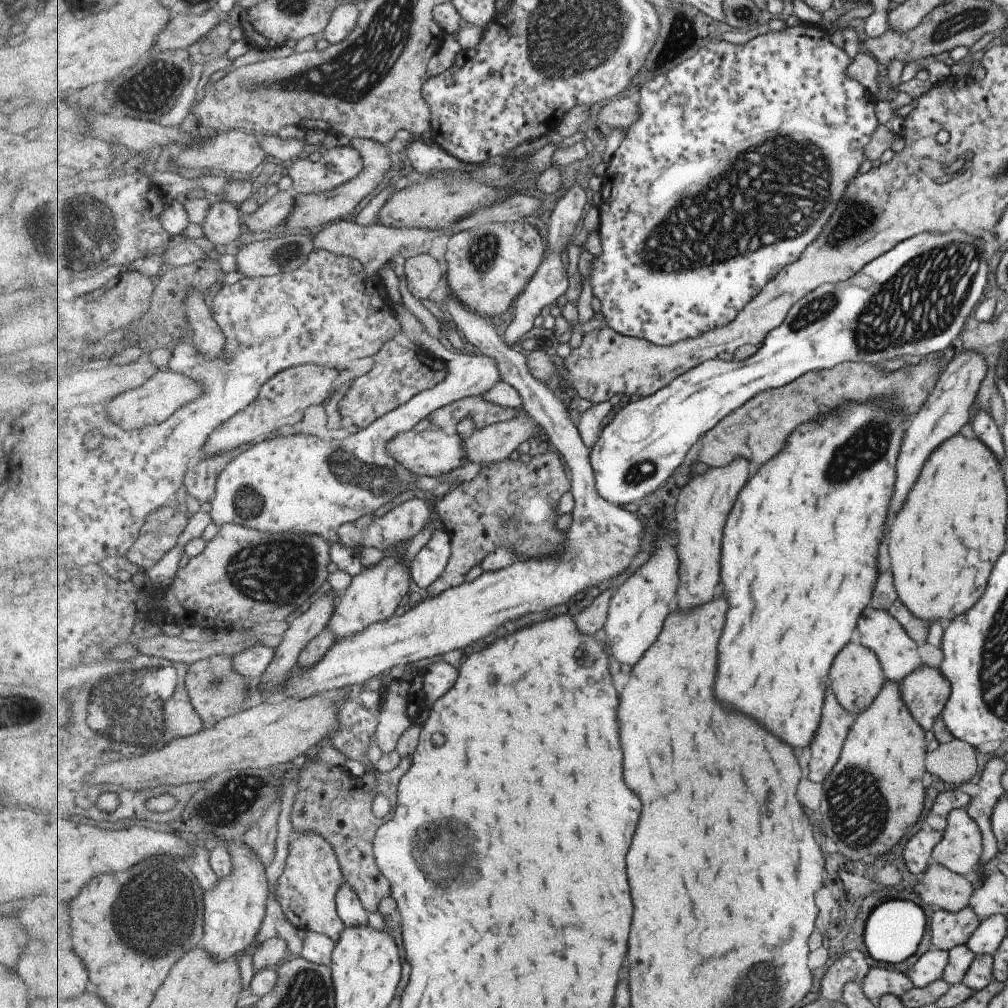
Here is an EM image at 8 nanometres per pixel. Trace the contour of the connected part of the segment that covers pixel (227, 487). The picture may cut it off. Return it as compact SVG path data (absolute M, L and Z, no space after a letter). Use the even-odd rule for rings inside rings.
M393 303L393 308L402 322L402 336L409 343L427 347L446 364L448 375L443 382L421 391L371 426L342 440L327 441L314 434L285 430L274 439L243 446L219 475L215 496L211 500L213 523L220 528L236 524L269 534L310 534L331 540L344 525L379 512L383 504L395 500L395 496L404 490L411 490L419 480L419 475L413 475L390 455L388 442L394 436L415 428L441 407L465 397L483 395L501 382L500 368L493 357L451 352L437 338L425 332L423 322L419 322L415 314L396 303Z

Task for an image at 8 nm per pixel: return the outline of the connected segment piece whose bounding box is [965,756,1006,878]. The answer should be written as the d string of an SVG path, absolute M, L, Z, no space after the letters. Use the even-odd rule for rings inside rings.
M993 756L988 759L979 774L977 780L977 794L970 796L969 802L965 806L967 814L975 821L979 832L981 833L981 854L978 862L978 875L981 878L984 875L983 864L995 856L998 851L996 840L990 827L990 814L994 804L1005 795L1000 785L1001 773L1006 769L1006 763L1001 757Z

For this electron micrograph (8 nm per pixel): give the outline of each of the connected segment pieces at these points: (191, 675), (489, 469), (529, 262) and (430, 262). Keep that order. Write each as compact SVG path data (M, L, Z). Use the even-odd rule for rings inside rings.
M222 654L193 663L186 676L187 693L193 706L203 720L216 724L250 706L247 700L248 692L252 689L251 684L250 678L242 677L234 671L231 656Z
M546 452L545 454L535 455L529 461L521 462L516 457L509 458L497 464L490 464L481 469L481 474L471 481L465 481L453 488L441 499L433 502L435 512L443 524L443 528L452 540L452 555L443 571L427 592L429 598L442 595L445 591L460 587L465 582L465 576L475 564L481 564L491 553L498 548L507 547L513 549L519 556L519 560L542 561L549 556L553 558L555 554L563 552L563 542L567 538L567 530L557 528L559 515L559 502L563 494L572 490L573 480L569 478L562 455L558 452Z
M492 222L451 236L445 253L448 290L469 310L497 322L504 319L509 306L516 302L517 298L526 290L545 260L543 258L545 256L543 237L544 235L541 234L537 225L523 222Z
M425 253L415 257L406 257L405 279L409 292L419 300L429 298L443 280L443 270L439 262Z

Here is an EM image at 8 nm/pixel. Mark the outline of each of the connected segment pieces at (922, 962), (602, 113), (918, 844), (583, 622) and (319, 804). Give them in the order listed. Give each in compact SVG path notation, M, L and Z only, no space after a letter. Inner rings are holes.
M931 946L921 954L914 964L906 969L907 978L913 987L924 987L941 976L944 964L947 962L947 951Z
M637 97L622 98L607 103L598 110L597 114L588 116L588 119L579 128L591 120L598 120L612 126L612 129L626 128L628 132L630 126L640 117Z
M923 827L905 841L905 846L902 847L902 857L911 874L919 874L925 870L931 862L931 848L941 839L941 832Z
M605 589L575 618L579 630L588 635L601 636L607 624L613 589Z
M411 757L401 760L390 772L367 770L359 777L347 772L344 767L325 766L315 763L303 768L299 778L299 792L291 811L291 824L297 834L313 831L322 834L335 849L342 865L343 877L360 897L363 907L371 913L377 912L377 906L383 898L392 895L390 881L382 873L374 853L374 840L379 828L394 814L390 810L387 816L375 812L375 802L389 794L393 808L398 805L398 786L400 780L410 771Z

